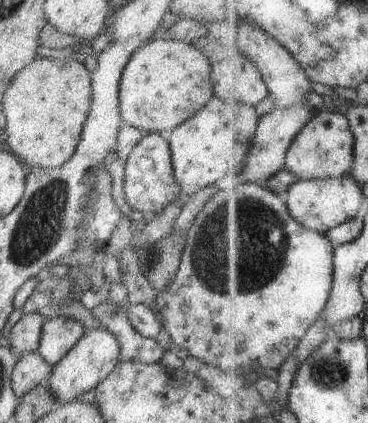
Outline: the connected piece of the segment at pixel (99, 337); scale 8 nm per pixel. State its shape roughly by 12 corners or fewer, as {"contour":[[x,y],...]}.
{"contour":[[84,329],[47,385],[58,403],[95,388],[120,363],[116,337]]}

